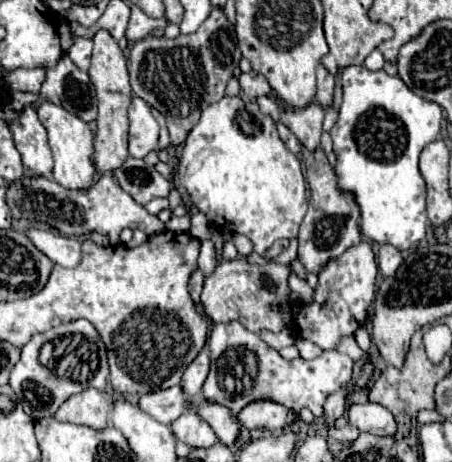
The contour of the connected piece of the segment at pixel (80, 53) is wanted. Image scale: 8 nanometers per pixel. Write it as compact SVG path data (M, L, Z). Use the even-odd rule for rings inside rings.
M73 31L73 45L71 49L67 51L67 55L71 57L71 61L81 69L81 71L87 71L89 69L89 57L91 57L91 49L93 49L93 41L87 39L87 37L79 37L75 31Z

